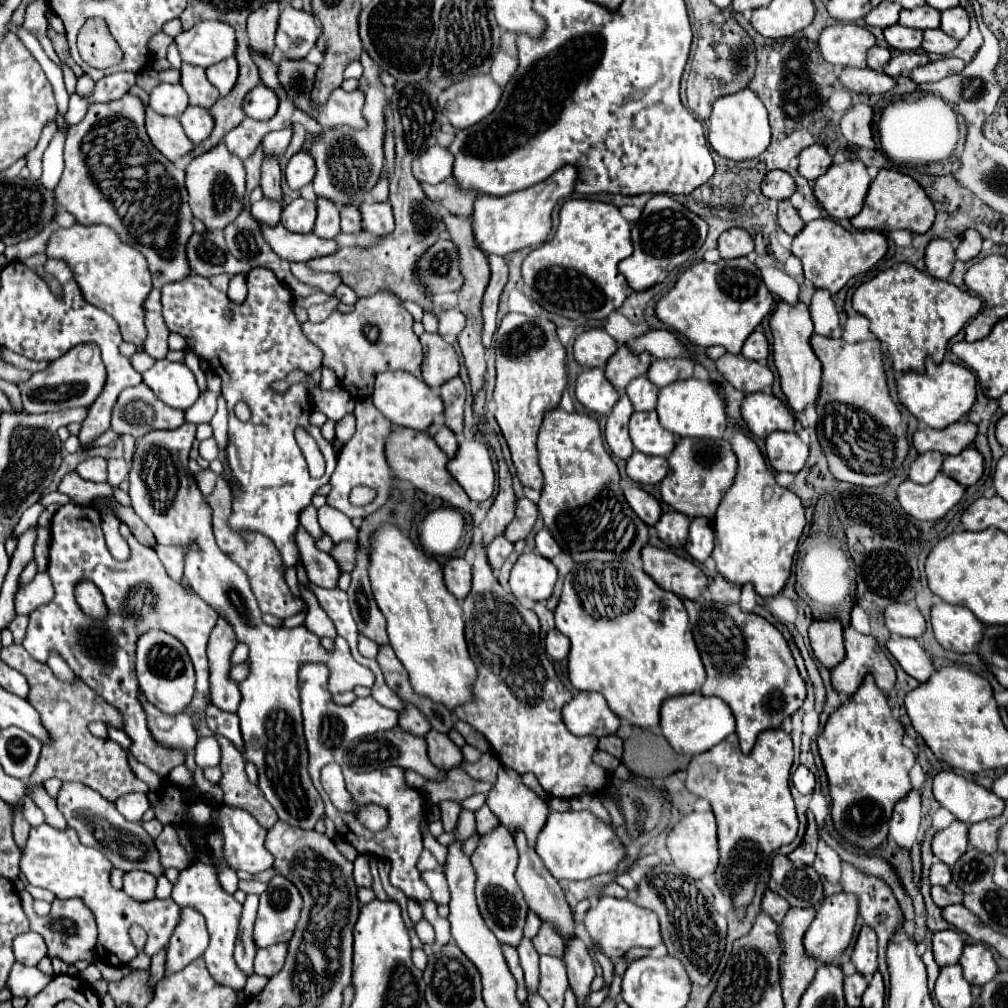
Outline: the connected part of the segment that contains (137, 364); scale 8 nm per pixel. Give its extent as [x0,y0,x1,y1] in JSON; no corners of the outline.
[130,352,154,372]

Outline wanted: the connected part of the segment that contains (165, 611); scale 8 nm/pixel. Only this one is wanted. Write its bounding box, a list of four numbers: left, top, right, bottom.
[24,506,218,778]

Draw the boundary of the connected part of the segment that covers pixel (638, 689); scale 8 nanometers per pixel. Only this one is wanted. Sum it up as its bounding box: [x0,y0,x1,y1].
[556,562,706,728]

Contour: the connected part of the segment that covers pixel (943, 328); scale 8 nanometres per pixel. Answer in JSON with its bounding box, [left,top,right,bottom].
[852,262,982,372]

